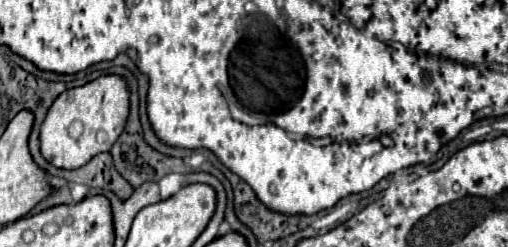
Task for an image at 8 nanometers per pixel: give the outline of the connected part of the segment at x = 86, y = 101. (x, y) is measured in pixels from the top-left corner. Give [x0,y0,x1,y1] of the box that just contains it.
[41,74,129,168]

